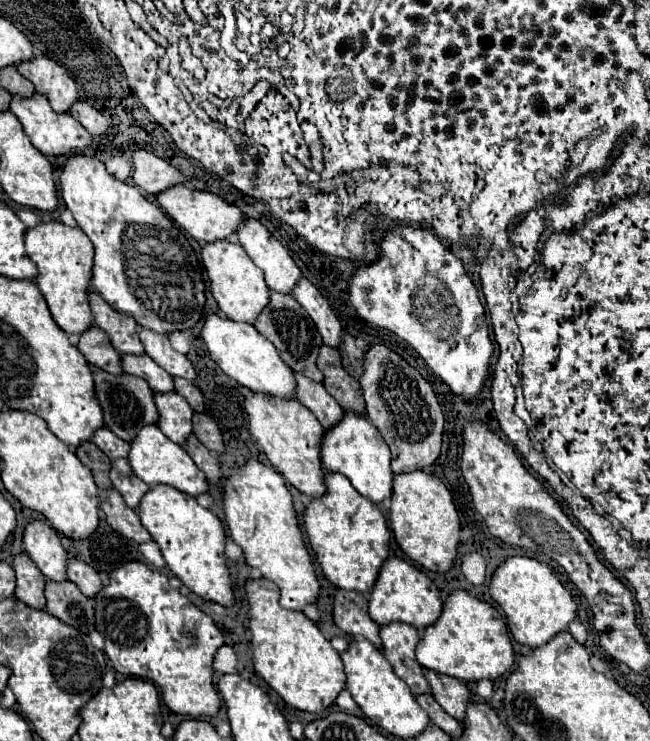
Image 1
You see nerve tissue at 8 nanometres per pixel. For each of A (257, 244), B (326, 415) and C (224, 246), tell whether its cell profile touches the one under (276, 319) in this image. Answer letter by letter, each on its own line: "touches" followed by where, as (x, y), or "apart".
A: touches (279, 291)
B: touches (308, 376)
C: touches (263, 308)

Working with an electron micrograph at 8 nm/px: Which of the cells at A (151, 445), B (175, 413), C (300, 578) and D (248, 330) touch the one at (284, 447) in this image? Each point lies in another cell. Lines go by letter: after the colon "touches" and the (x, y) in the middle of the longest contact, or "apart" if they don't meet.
A: apart
B: apart
C: touches (278, 472)
D: touches (270, 394)

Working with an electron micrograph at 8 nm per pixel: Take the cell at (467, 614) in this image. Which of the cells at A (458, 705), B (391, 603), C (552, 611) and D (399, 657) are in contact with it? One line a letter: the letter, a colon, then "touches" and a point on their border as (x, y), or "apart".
A: touches (446, 674)
B: touches (436, 619)
C: touches (506, 624)
D: touches (415, 650)

